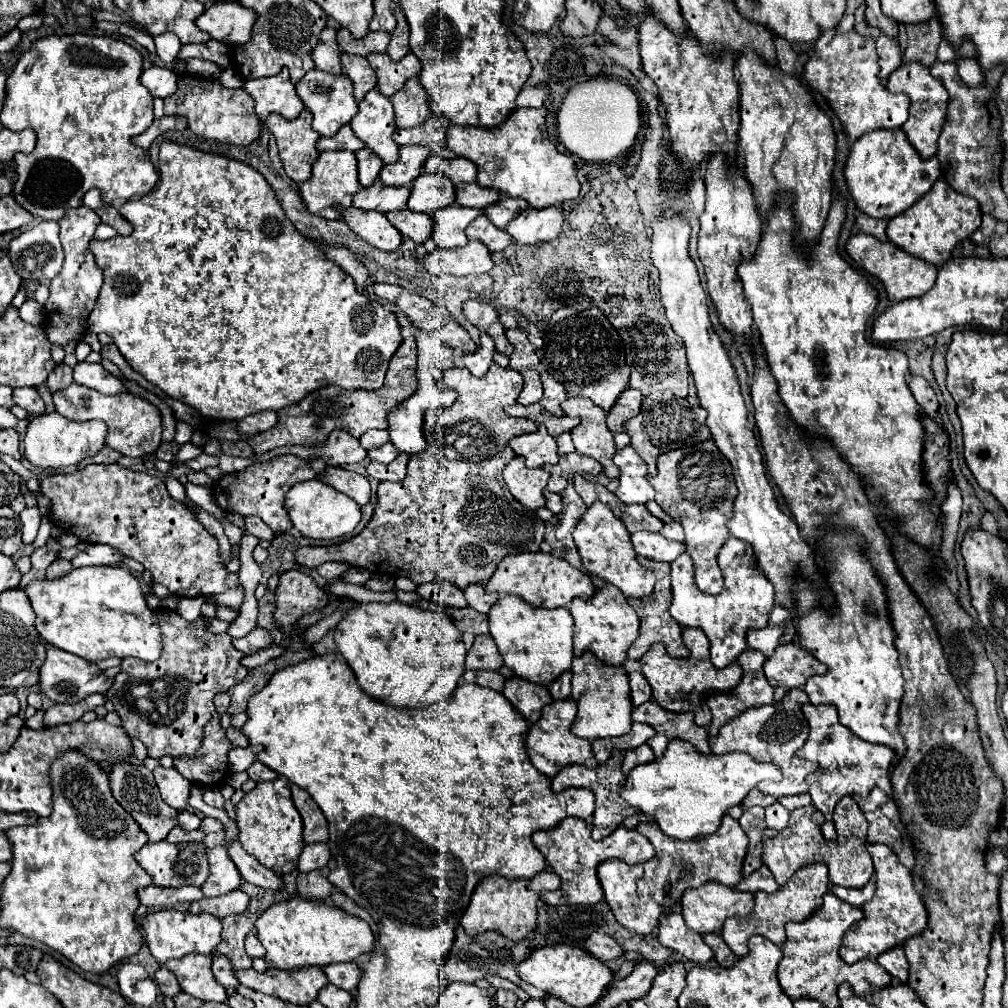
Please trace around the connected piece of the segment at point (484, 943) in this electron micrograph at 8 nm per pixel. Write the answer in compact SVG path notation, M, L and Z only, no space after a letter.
M457 928L455 930L455 942L453 942L453 948L443 964L443 970L441 970L441 976L445 982L477 982L481 978L485 978L487 974L495 974L495 976L501 976L501 978L507 978L511 982L515 982L517 986L521 986L531 998L539 998L543 1000L547 994L543 990L537 990L535 986L531 984L525 984L519 976L517 976L517 966L529 956L533 948L527 946L525 942L511 942L503 936L499 936L497 932L485 932L485 934L479 934L479 936L467 936L463 932L463 928Z

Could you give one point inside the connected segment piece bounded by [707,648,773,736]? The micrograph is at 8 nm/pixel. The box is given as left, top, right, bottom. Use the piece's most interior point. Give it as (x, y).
(753, 690)

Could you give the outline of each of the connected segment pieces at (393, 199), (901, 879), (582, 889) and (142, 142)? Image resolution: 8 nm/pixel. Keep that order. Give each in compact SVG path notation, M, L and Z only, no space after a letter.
M377 180L373 186L361 188L353 196L353 206L361 210L377 210L387 214L393 210L403 210L407 206L407 198L409 188L391 188Z
M867 844L867 852L871 854L875 864L877 890L875 896L867 904L863 904L865 918L843 936L839 954L847 964L853 964L863 958L876 959L879 954L895 946L903 946L905 940L921 934L927 926L927 910L921 900L921 894L915 890L911 870L905 868L895 856L895 852L891 852L891 848L883 844Z
M565 818L557 828L533 834L535 848L545 856L547 866L561 878L561 886L555 892L541 892L541 900L549 906L559 904L597 904L601 902L601 884L597 880L597 866L609 858L619 858L627 864L643 864L655 856L655 848L637 830L619 826L611 836L603 840L591 838L589 820Z
M153 122L145 132L141 132L141 134L137 134L135 138L133 138L133 144L137 144L137 146L141 146L141 148L149 148L151 146L151 142L157 138L161 134L161 130L157 128L157 122Z

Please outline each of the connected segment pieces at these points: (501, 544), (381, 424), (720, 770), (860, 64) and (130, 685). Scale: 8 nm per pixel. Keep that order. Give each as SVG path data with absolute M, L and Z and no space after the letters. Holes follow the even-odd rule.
M427 446L423 452L411 456L405 480L379 484L377 508L363 532L341 544L299 548L295 552L295 560L307 568L317 568L323 562L345 562L355 568L365 568L377 576L405 576L417 586L431 580L447 580L461 590L465 590L469 584L485 586L505 556L539 552L539 544L543 542L545 534L545 522L539 520L535 512L529 512L525 506L521 506L503 482L501 472L513 458L515 452L507 446L499 456L479 464L455 462L443 456L437 446Z
M409 336L403 340L399 350L389 362L389 370L385 376L385 384L381 390L341 390L337 386L327 386L319 388L311 394L307 394L301 402L291 404L287 408L279 410L279 422L257 436L251 436L247 442L255 450L255 454L265 454L267 450L279 448L279 446L289 446L289 444L303 444L303 446L317 446L323 444L323 440L329 436L329 432L341 428L347 430L351 436L359 438L371 428L387 430L387 414L391 408L395 408L399 402L407 400L415 390L417 390L417 378L415 378L415 368L417 368L417 348L415 348L415 338Z
M671 740L663 758L641 764L627 774L627 782L621 790L623 800L651 816L667 836L677 840L693 840L713 834L721 818L755 788L761 780L781 782L781 770L773 764L755 762L743 752L729 752L723 756L701 754L683 740Z
M855 30L847 34L835 34L823 50L817 50L805 64L803 78L811 88L819 90L827 98L843 122L849 142L855 142L867 132L879 128L901 128L909 116L909 96L891 94L879 78L875 40L861 36Z
M159 608L155 616L161 626L163 656L155 662L125 658L121 662L121 672L113 678L105 696L115 706L121 726L131 738L147 746L151 758L191 756L199 750L205 726L215 712L213 696L217 692L227 692L247 676L247 668L241 664L243 652L231 644L229 634L211 634L207 630L207 618L187 622L177 612L165 608ZM141 686L147 686L145 690L155 690L155 706L149 696L139 694L143 690Z

